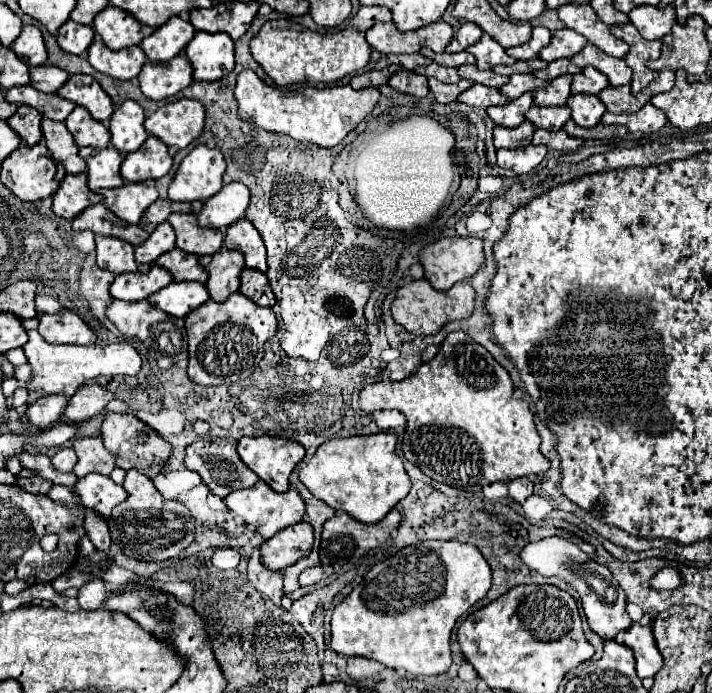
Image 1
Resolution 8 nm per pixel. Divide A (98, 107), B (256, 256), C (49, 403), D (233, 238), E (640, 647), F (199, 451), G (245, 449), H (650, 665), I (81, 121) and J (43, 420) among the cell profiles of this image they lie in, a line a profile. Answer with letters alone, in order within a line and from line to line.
A
B D
C J
E H
F
G
I

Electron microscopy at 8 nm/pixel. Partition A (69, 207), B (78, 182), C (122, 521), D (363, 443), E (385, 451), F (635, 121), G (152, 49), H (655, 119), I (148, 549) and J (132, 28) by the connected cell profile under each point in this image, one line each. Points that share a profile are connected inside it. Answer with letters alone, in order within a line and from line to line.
A B
C I
D E
F H
G
J

